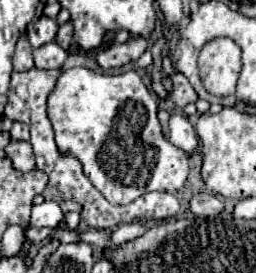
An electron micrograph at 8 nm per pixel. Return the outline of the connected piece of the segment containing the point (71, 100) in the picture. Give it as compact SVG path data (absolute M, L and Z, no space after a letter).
M87 67L65 69L55 85L55 91L49 95L49 119L55 129L55 145L59 151L73 155L81 161L85 177L93 187L113 205L129 205L147 191L179 191L189 173L189 163L185 151L175 147L169 139L163 137L159 119L157 119L157 97L147 89L137 71L127 71L119 75L95 73Z

